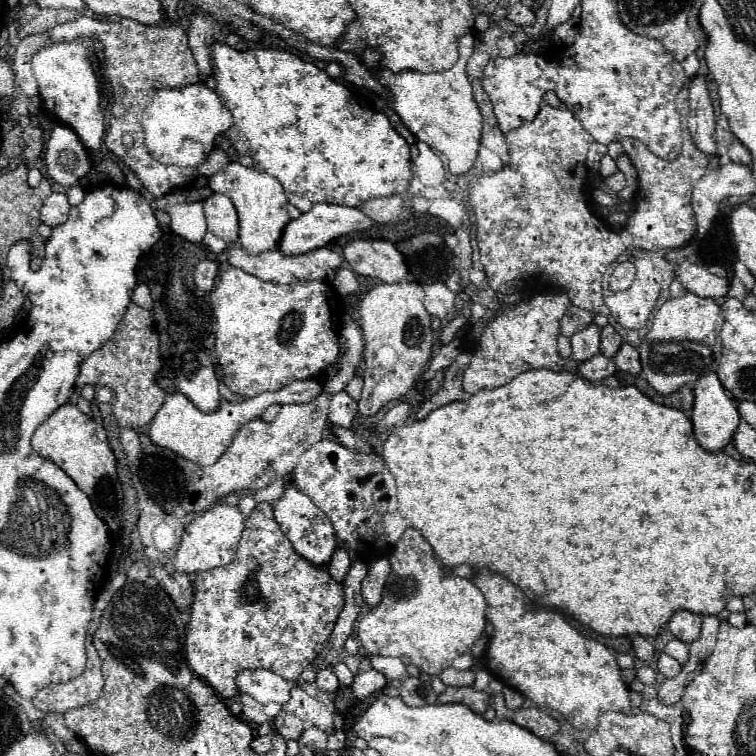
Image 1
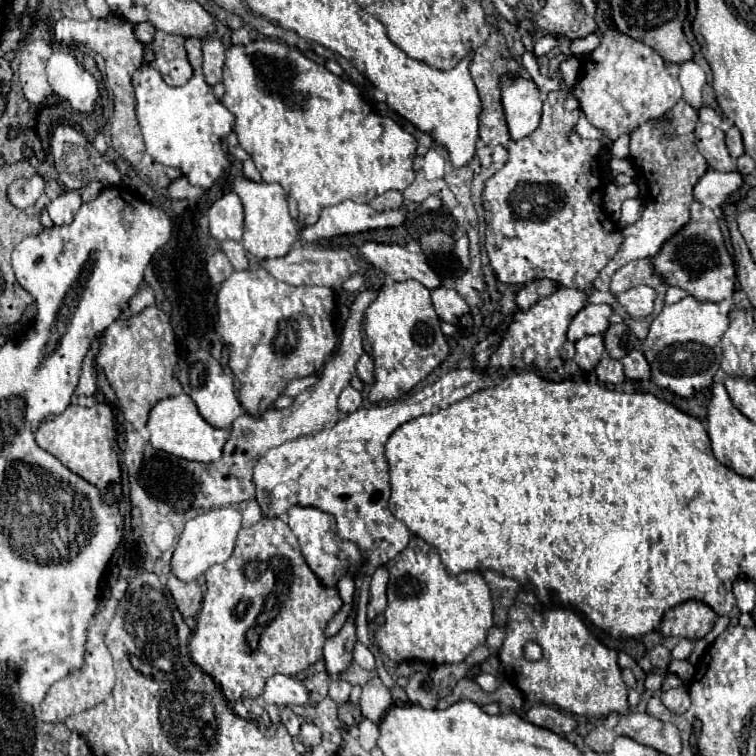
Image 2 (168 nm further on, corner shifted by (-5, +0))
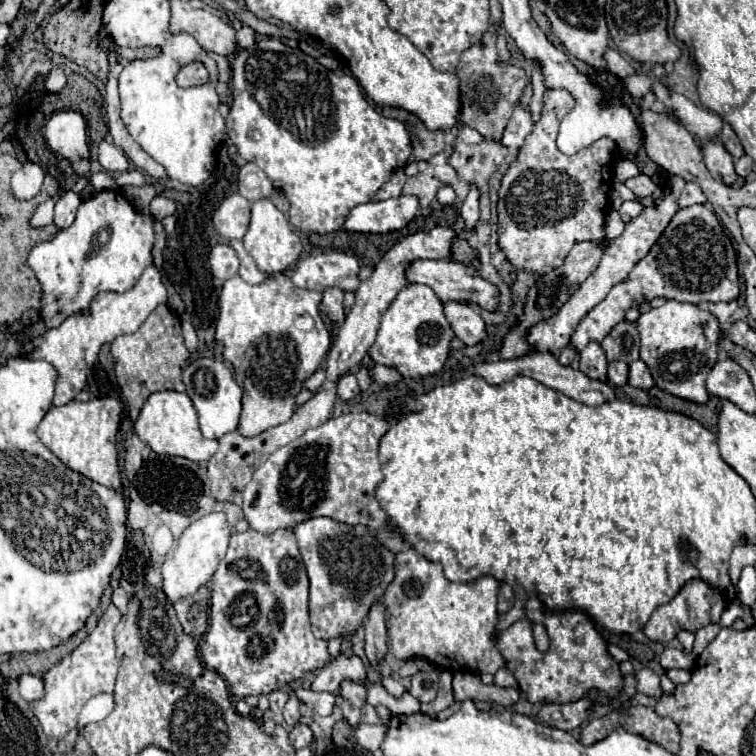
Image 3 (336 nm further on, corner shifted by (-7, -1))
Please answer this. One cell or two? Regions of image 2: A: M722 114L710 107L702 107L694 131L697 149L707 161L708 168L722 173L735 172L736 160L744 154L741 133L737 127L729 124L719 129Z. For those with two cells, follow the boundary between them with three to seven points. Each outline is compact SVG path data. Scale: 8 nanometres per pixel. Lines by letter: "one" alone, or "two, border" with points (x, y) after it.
A: two, border (724, 129), (725, 146), (728, 153), (735, 160)

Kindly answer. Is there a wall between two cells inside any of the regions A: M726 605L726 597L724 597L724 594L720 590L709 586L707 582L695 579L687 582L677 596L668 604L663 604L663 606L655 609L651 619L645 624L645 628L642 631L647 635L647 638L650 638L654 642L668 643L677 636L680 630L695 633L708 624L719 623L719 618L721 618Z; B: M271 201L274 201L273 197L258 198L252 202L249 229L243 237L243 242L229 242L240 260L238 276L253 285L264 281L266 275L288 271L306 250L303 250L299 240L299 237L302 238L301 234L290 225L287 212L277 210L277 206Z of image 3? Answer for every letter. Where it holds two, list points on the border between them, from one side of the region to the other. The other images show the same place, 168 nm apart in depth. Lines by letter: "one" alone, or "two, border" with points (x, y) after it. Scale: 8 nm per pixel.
A: one
B: two, border (243, 242), (244, 249), (250, 255), (256, 267), (265, 275)

